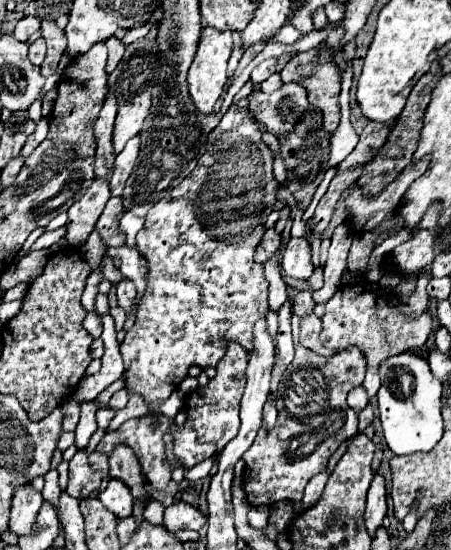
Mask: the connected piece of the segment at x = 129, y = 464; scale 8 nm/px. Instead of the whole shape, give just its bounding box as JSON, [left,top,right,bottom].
[108,444,150,500]

